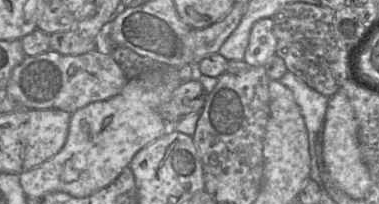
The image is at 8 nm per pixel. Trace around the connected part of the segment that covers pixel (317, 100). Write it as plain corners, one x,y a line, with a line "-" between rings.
288,71
279,82
289,88
300,107
308,132
309,154
311,159
310,178
323,185
316,154
316,145
323,129
329,97
315,91

